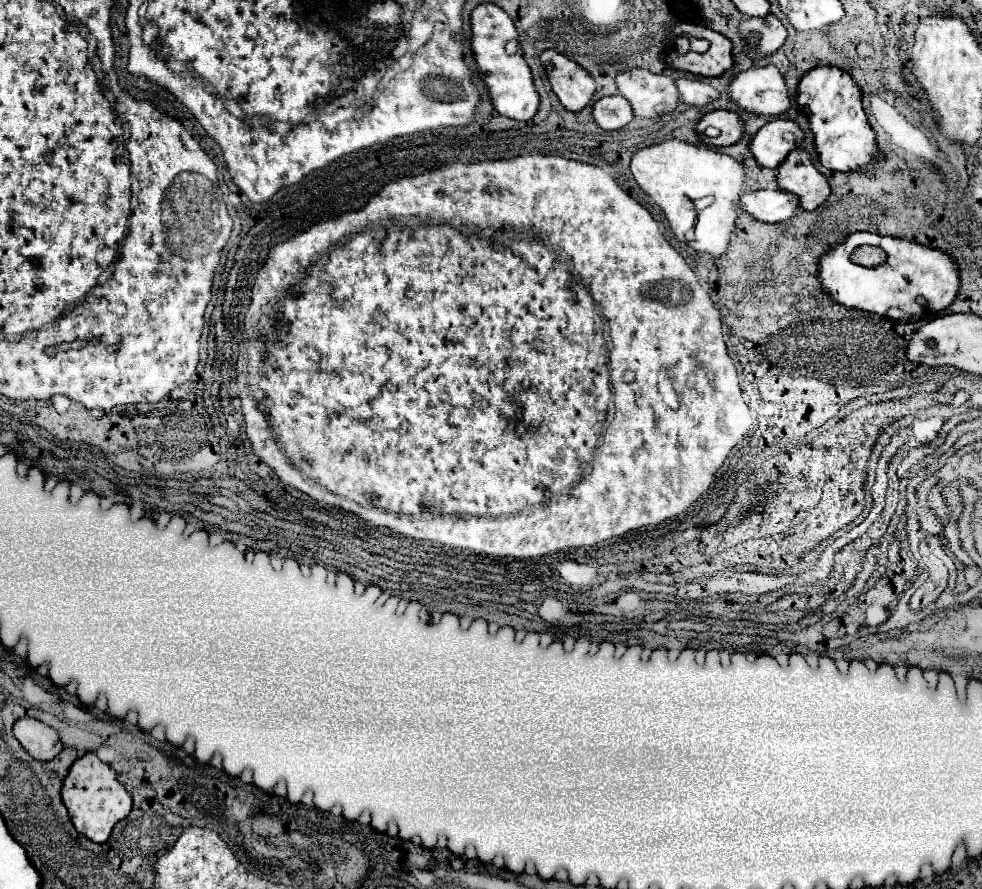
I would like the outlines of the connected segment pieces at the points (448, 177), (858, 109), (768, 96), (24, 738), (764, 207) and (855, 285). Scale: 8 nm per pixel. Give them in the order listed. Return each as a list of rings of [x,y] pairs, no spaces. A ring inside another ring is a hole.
[[[595,144],[595,145],[596,145],[596,146],[593,146],[593,148],[585,148],[585,147],[583,147],[583,146],[581,146],[581,145],[572,145],[572,146],[571,146],[571,145],[570,145],[570,157],[562,157],[562,156],[560,156],[560,155],[518,155],[518,157],[510,157],[510,159],[494,159],[494,161],[472,161],[472,163],[462,163],[462,161],[452,161],[452,163],[448,163],[448,165],[444,165],[444,167],[438,167],[438,169],[430,169],[430,171],[424,171],[424,173],[420,173],[420,175],[410,175],[410,177],[402,177],[402,179],[398,179],[398,181],[392,181],[392,183],[388,183],[388,185],[384,185],[384,189],[380,189],[380,191],[378,191],[378,193],[376,193],[376,195],[372,195],[372,197],[370,197],[370,199],[368,199],[368,201],[366,201],[366,205],[364,205],[364,207],[360,207],[360,209],[356,209],[356,211],[346,211],[346,213],[342,213],[342,215],[336,215],[336,217],[330,217],[330,219],[324,219],[324,221],[318,221],[318,223],[314,223],[314,225],[310,225],[310,229],[304,229],[304,231],[302,231],[302,233],[298,233],[298,235],[294,235],[294,237],[292,237],[292,239],[290,239],[290,241],[284,241],[284,243],[279,243],[279,244],[277,244],[277,245],[275,245],[275,246],[274,246],[274,247],[272,247],[272,248],[271,248],[271,250],[270,250],[270,252],[269,252],[269,254],[268,254],[268,256],[269,256],[269,257],[268,257],[268,259],[267,259],[267,261],[266,261],[266,262],[265,262],[265,264],[264,264],[264,265],[263,265],[263,267],[262,267],[262,268],[261,268],[261,269],[260,269],[260,270],[259,270],[259,272],[258,272],[258,274],[257,274],[257,276],[256,276],[256,281],[254,281],[254,285],[253,285],[253,286],[252,286],[252,299],[251,299],[251,304],[250,304],[250,306],[249,306],[249,307],[250,307],[250,315],[252,315],[252,311],[254,311],[254,317],[256,317],[256,315],[260,315],[260,313],[262,313],[262,311],[264,311],[264,307],[268,307],[268,317],[272,317],[272,321],[268,321],[268,323],[264,323],[264,349],[262,349],[262,351],[260,351],[260,353],[256,353],[256,383],[254,383],[254,389],[248,389],[248,393],[244,393],[244,391],[242,391],[242,393],[238,393],[238,397],[240,397],[240,401],[241,401],[241,405],[242,405],[242,395],[250,395],[250,397],[252,397],[252,399],[254,399],[254,401],[256,401],[256,403],[258,403],[258,409],[260,409],[260,411],[262,411],[262,413],[264,413],[264,415],[266,415],[266,419],[268,419],[268,421],[270,421],[270,427],[272,427],[272,431],[274,431],[274,435],[276,435],[276,439],[278,439],[278,443],[280,443],[280,445],[282,445],[282,447],[284,447],[284,451],[286,451],[286,455],[288,455],[288,459],[290,459],[290,461],[294,461],[294,465],[298,465],[298,469],[300,469],[300,471],[302,471],[302,473],[304,473],[304,475],[310,475],[310,479],[312,479],[312,481],[316,481],[316,483],[318,483],[318,485],[322,485],[322,487],[324,487],[324,489],[328,489],[328,491],[330,491],[330,493],[334,493],[334,495],[340,495],[340,497],[346,497],[346,499],[350,499],[350,501],[356,501],[356,503],[360,503],[360,505],[372,505],[372,507],[376,507],[376,509],[386,509],[386,511],[390,511],[390,513],[388,513],[388,529],[390,529],[390,531],[394,531],[394,533],[398,533],[398,535],[402,535],[402,537],[408,537],[408,539],[424,539],[424,541],[434,541],[434,543],[442,543],[442,545],[450,545],[450,547],[458,547],[458,549],[470,549],[470,551],[474,551],[474,553],[484,553],[484,555],[496,555],[496,557],[516,557],[516,559],[536,559],[536,557],[542,557],[542,555],[548,555],[548,553],[552,553],[552,551],[560,551],[560,549],[570,549],[570,547],[586,547],[586,545],[594,545],[594,543],[598,543],[598,541],[604,541],[604,539],[612,539],[612,537],[620,537],[620,535],[622,535],[622,536],[621,536],[621,537],[628,537],[628,539],[630,539],[630,531],[634,531],[634,529],[640,529],[640,527],[656,527],[656,526],[648,526],[648,525],[658,525],[658,523],[666,523],[666,521],[670,521],[670,519],[672,519],[672,517],[676,517],[676,515],[680,515],[680,513],[682,513],[682,511],[686,511],[686,509],[688,509],[688,507],[690,507],[690,505],[694,505],[694,503],[696,503],[696,499],[698,499],[698,497],[700,497],[700,495],[702,495],[702,493],[704,493],[704,491],[706,491],[706,489],[708,489],[708,487],[710,487],[710,485],[712,485],[712,481],[714,481],[714,479],[716,479],[716,473],[718,473],[718,471],[720,471],[720,467],[722,467],[722,463],[724,463],[724,461],[726,461],[726,457],[728,457],[728,455],[730,455],[730,451],[732,451],[732,449],[734,449],[734,445],[738,445],[738,441],[740,441],[740,439],[744,439],[744,437],[746,437],[746,433],[748,433],[748,429],[752,429],[752,425],[754,425],[754,413],[752,413],[752,407],[750,407],[750,405],[748,405],[748,403],[746,403],[746,399],[744,399],[744,393],[742,393],[742,387],[740,387],[740,379],[738,379],[738,373],[736,373],[736,367],[734,367],[734,363],[732,363],[732,359],[730,359],[730,357],[728,357],[728,351],[726,351],[726,343],[724,343],[724,339],[722,339],[722,321],[720,321],[720,315],[718,315],[718,311],[716,311],[716,307],[714,307],[714,303],[712,303],[712,299],[710,299],[710,295],[708,295],[708,291],[706,291],[706,289],[704,289],[704,287],[702,287],[702,285],[700,285],[700,281],[698,281],[698,277],[696,277],[696,275],[694,275],[694,271],[692,271],[692,269],[690,269],[690,267],[688,267],[688,263],[686,263],[686,261],[684,261],[684,257],[682,257],[682,255],[680,255],[680,253],[678,253],[678,251],[676,251],[676,249],[674,249],[674,247],[672,247],[672,245],[670,245],[670,243],[668,243],[668,241],[666,241],[666,237],[664,237],[664,235],[662,235],[662,231],[660,231],[660,227],[658,227],[658,223],[656,223],[656,221],[654,221],[654,217],[652,217],[652,215],[650,215],[650,211],[648,211],[648,209],[649,209],[649,208],[650,208],[650,205],[651,205],[651,204],[650,204],[650,197],[649,197],[649,196],[648,196],[648,195],[647,195],[647,194],[646,194],[646,193],[644,193],[644,195],[646,195],[646,199],[648,199],[648,201],[642,201],[642,203],[641,203],[641,204],[643,204],[643,206],[644,206],[644,207],[642,207],[642,205],[640,205],[640,203],[638,203],[638,201],[636,201],[636,197],[633,197],[633,198],[635,198],[635,199],[632,199],[632,197],[630,197],[630,193],[628,193],[628,191],[626,191],[626,189],[622,189],[622,187],[620,187],[620,185],[619,185],[619,183],[618,183],[618,182],[617,182],[617,181],[616,181],[616,179],[612,179],[612,177],[610,177],[610,173],[606,173],[606,169],[602,169],[602,157],[604,157],[604,156],[602,156],[602,154],[601,154],[601,151],[602,151],[602,150],[601,150],[601,149],[600,149],[600,147],[599,147],[599,148],[598,148],[598,150],[597,150],[597,145],[598,145],[598,144]],[[504,223],[510,223],[510,233],[524,233],[524,235],[530,235],[530,237],[534,237],[534,239],[518,239],[518,237],[510,237],[510,235],[508,235],[508,233],[504,233],[504,231],[492,231],[492,237],[490,237],[490,235],[488,235],[488,233],[484,233],[484,235],[480,235],[480,233],[470,233],[470,231],[472,231],[472,232],[477,232],[477,231],[480,231],[480,230],[481,230],[481,229],[486,229],[486,227],[490,227],[490,229],[502,229],[502,225],[504,225]],[[538,237],[542,237],[542,239],[544,239],[544,241],[546,241],[546,243],[550,243],[550,245],[552,245],[552,247],[554,247],[554,249],[556,249],[556,251],[560,251],[560,255],[562,255],[562,257],[564,257],[564,259],[568,259],[568,257],[570,257],[570,259],[572,259],[572,263],[574,263],[574,273],[576,273],[576,275],[580,275],[580,277],[582,277],[582,279],[584,279],[584,281],[580,281],[580,277],[576,277],[576,275],[574,275],[574,273],[572,273],[572,271],[570,271],[570,269],[568,269],[568,265],[566,265],[566,261],[564,261],[564,259],[562,259],[562,257],[554,257],[554,253],[552,253],[552,249],[548,249],[548,247],[546,247],[546,245],[544,245],[544,243],[542,243],[542,241],[540,241],[540,239],[538,239]],[[420,507],[432,507],[432,509],[442,509],[442,513],[444,513],[444,515],[476,515],[476,517],[442,517],[442,515],[434,515],[434,513],[424,513],[424,511],[420,511]]]
[[[838,67],[810,69],[798,83],[796,103],[808,109],[810,131],[814,133],[814,147],[822,167],[832,171],[856,171],[876,159],[874,131],[868,127],[868,119],[862,111],[862,93],[854,79]]]
[[[772,65],[738,73],[728,85],[728,95],[742,111],[754,115],[780,115],[790,107],[784,77]]]
[[[18,719],[14,723],[14,737],[38,761],[52,761],[62,751],[58,733],[38,719]]]
[[[748,191],[740,197],[740,207],[756,221],[780,223],[790,219],[798,209],[798,199],[786,191]]]
[[[866,231],[848,235],[844,243],[836,245],[836,249],[828,251],[828,255],[820,257],[818,281],[824,293],[828,293],[828,297],[832,297],[838,305],[846,309],[860,309],[866,313],[876,313],[876,315],[898,319],[904,323],[918,321],[920,317],[924,317],[928,309],[932,313],[946,309],[954,301],[960,287],[958,269],[946,253],[938,249],[922,247],[906,239],[882,237],[882,235],[866,233]],[[866,243],[884,249],[886,261],[882,265],[862,267],[850,261],[850,253],[856,247]],[[896,311],[900,311],[900,315]]]

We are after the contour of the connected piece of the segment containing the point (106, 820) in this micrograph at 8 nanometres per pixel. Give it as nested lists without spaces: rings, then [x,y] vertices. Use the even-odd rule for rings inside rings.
[[[86,753],[84,757],[72,763],[68,777],[62,785],[62,801],[70,813],[70,821],[76,831],[94,843],[104,843],[110,837],[112,827],[132,809],[132,797],[118,781],[116,771],[102,763],[94,753]]]

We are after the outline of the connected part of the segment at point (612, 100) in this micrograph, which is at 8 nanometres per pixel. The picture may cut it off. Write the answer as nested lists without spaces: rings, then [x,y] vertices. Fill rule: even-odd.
[[[612,95],[612,97],[604,97],[594,103],[592,117],[598,123],[598,127],[606,131],[614,131],[614,129],[628,125],[634,119],[634,113],[628,101],[624,101],[624,97]]]

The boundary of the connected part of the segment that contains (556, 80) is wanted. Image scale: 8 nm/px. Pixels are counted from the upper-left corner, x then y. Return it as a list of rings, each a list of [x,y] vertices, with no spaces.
[[[554,49],[542,51],[540,61],[546,69],[552,91],[564,105],[564,109],[574,113],[582,111],[596,91],[594,79],[580,65],[576,65]]]

